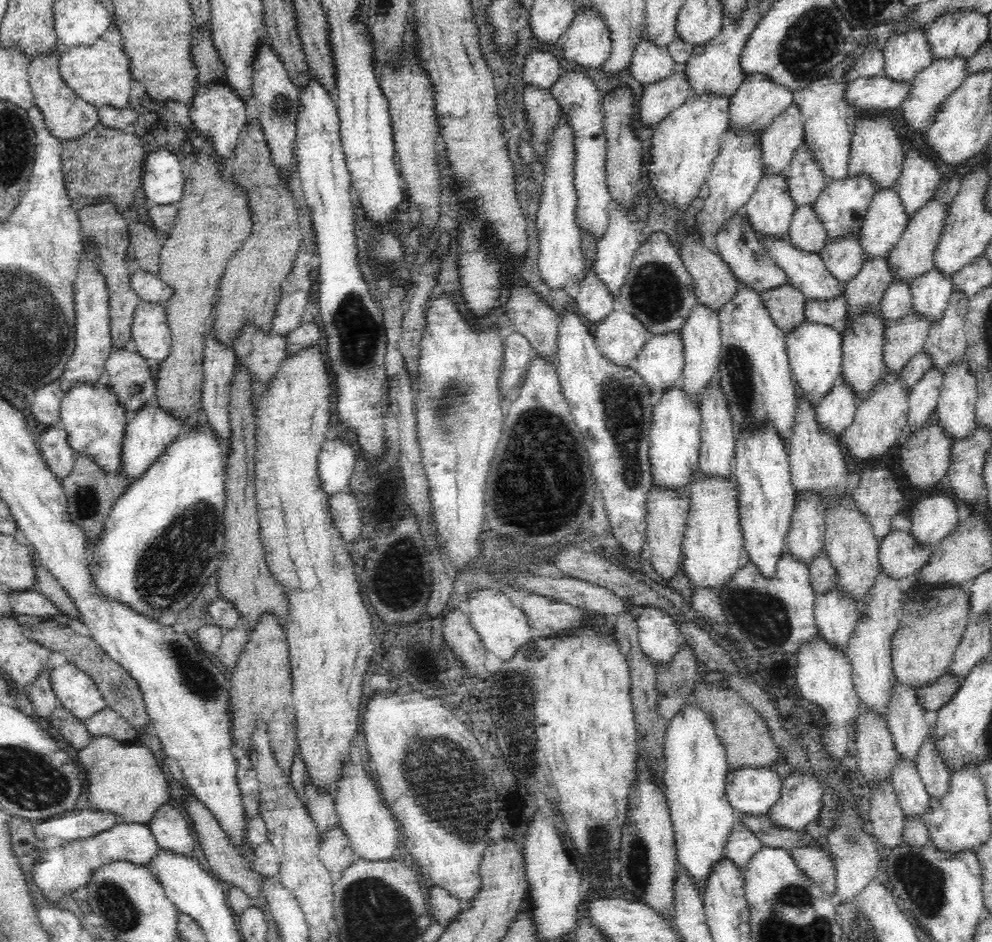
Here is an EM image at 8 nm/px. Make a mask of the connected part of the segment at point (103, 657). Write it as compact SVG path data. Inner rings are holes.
M56 620L42 621L36 626L32 626L31 630L28 632L32 639L40 641L40 643L50 647L52 652L63 652L68 661L74 663L76 667L80 667L82 671L87 672L88 675L94 678L96 685L98 685L100 689L100 693L106 700L106 706L112 707L114 711L126 718L137 732L146 730L146 728L152 724L150 715L148 715L148 711L146 711L146 703L138 681L130 675L128 669L122 667L118 661L112 659L112 657L96 643L96 639L94 639L92 635L84 636L84 634L78 634L76 630L64 626L56 622Z

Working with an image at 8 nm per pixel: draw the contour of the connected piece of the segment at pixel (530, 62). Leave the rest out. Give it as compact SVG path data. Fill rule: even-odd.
M534 46L526 54L524 64L524 84L532 83L538 87L550 87L563 74L561 58L556 58L550 48Z

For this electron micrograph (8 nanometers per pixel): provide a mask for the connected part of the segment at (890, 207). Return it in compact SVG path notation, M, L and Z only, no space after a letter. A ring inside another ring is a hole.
M897 184L877 188L863 217L858 233L864 247L864 260L888 254L909 219Z

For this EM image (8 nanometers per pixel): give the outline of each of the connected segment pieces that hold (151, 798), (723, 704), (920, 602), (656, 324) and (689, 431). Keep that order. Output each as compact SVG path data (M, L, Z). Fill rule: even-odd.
M94 735L87 745L77 752L80 765L87 772L86 798L88 808L108 809L120 815L120 823L148 823L156 810L164 804L174 803L170 795L170 782L162 770L163 764L150 746L142 746L138 739L119 741L112 735Z
M696 683L693 692L699 697L699 704L715 716L716 732L719 733L722 744L726 747L728 768L732 771L739 768L773 766L774 762L782 756L780 746L772 737L766 718L756 711L756 707L748 703L738 691L733 691L731 688L718 688L713 684L708 687L706 684Z
M916 575L916 580L903 593L901 607L899 608L899 625L893 636L891 650L893 674L896 675L899 682L911 684L914 688L918 688L934 682L937 676L940 676L949 668L971 617L971 592L968 591L966 585L966 583L928 585L928 583L922 583L922 579L918 579Z
M654 232L654 234L650 234L637 248L628 274L624 279L624 284L620 287L620 292L617 296L618 306L638 317L646 325L650 334L652 334L682 328L684 321L688 318L692 304L696 300L692 275L690 275L688 269L684 266L678 248L672 244L670 236L666 232Z
M668 385L653 409L650 434L650 461L653 467L652 484L663 487L686 486L688 479L699 468L702 414L701 404L693 400L684 385Z

